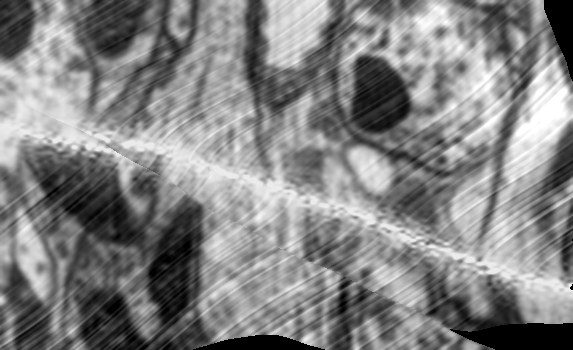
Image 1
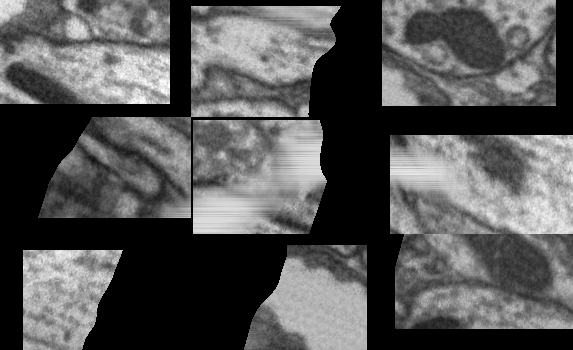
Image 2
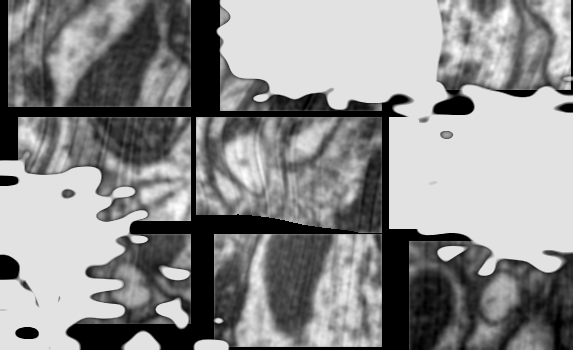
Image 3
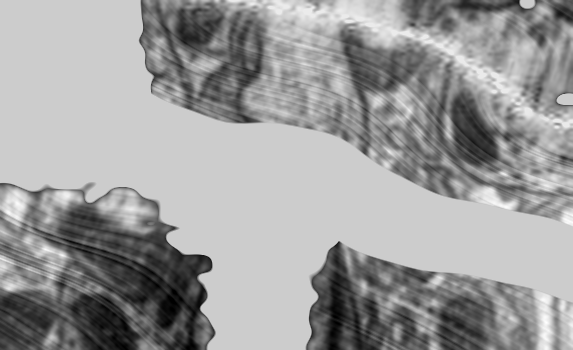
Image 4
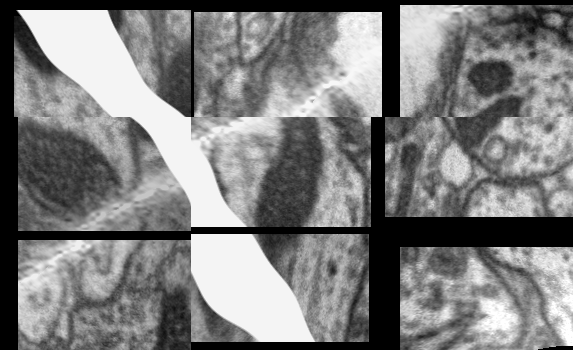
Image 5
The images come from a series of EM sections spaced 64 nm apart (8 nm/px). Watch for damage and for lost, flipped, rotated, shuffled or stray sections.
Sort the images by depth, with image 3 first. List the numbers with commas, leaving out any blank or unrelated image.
3, 5, 2, 1, 4

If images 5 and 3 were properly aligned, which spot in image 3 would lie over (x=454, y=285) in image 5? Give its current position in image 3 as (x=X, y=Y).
(x=486, y=26)

